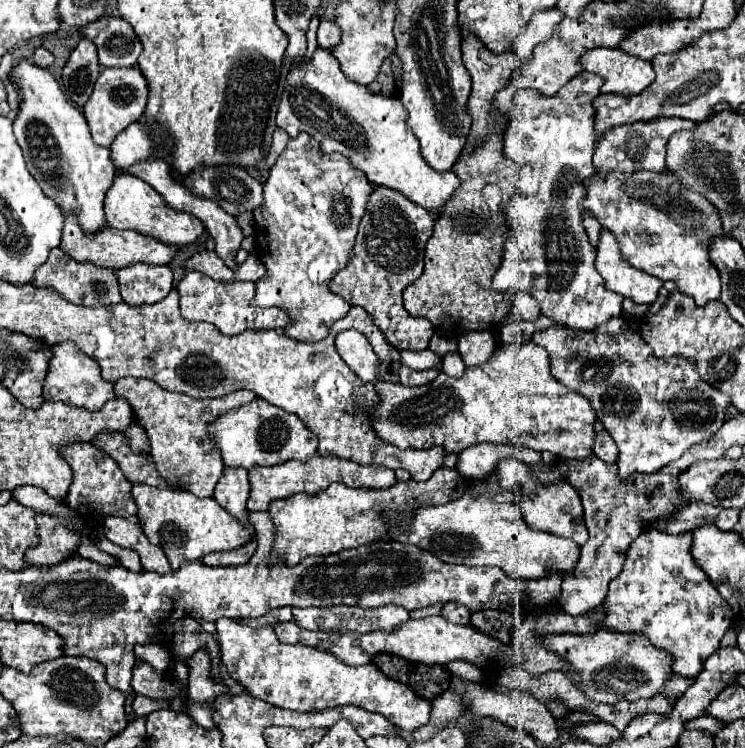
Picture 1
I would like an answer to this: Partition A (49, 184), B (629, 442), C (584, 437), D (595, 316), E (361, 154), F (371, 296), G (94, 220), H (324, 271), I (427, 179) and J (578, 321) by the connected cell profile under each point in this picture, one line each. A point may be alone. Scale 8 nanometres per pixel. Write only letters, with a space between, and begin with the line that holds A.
A G
B
C
D J
E I
F
H

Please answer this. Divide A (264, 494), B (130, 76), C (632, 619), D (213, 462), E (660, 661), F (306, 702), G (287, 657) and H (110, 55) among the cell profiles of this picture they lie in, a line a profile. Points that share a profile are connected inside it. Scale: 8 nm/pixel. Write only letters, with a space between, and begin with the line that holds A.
A
B
C
D
E
F G
H

